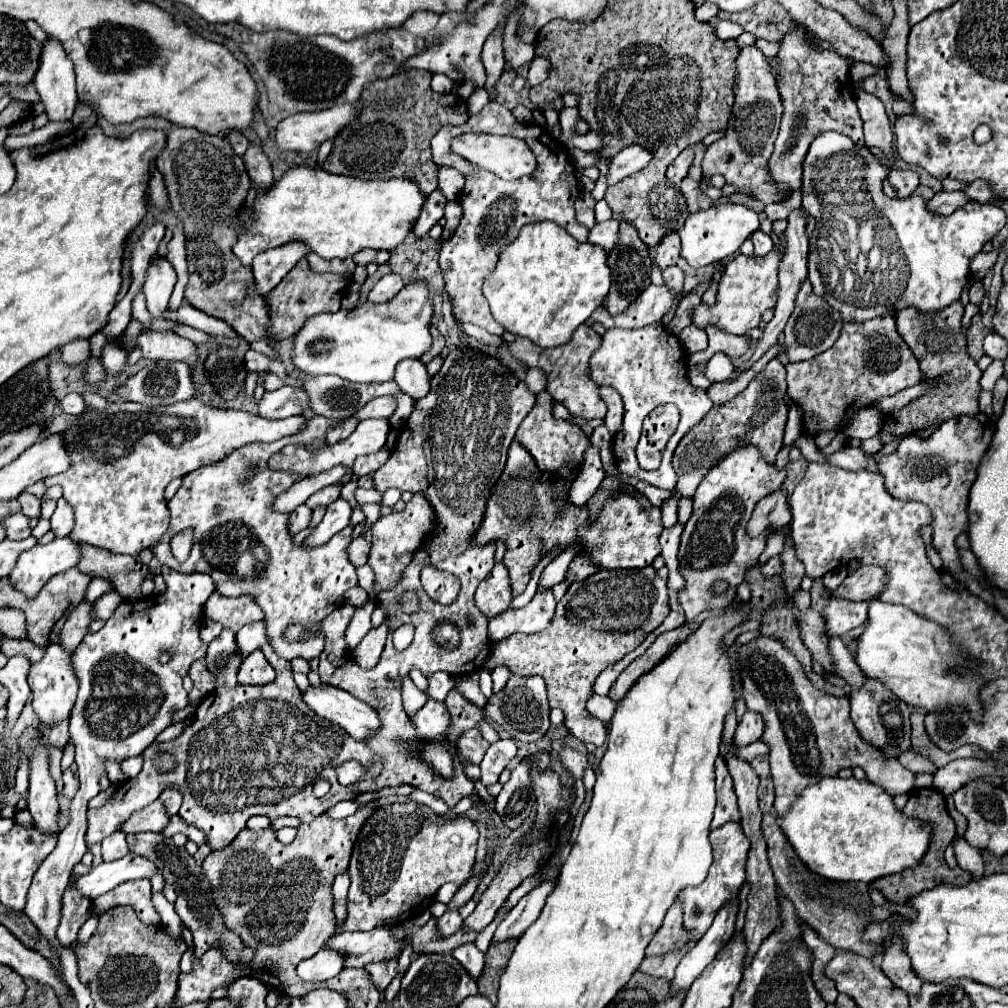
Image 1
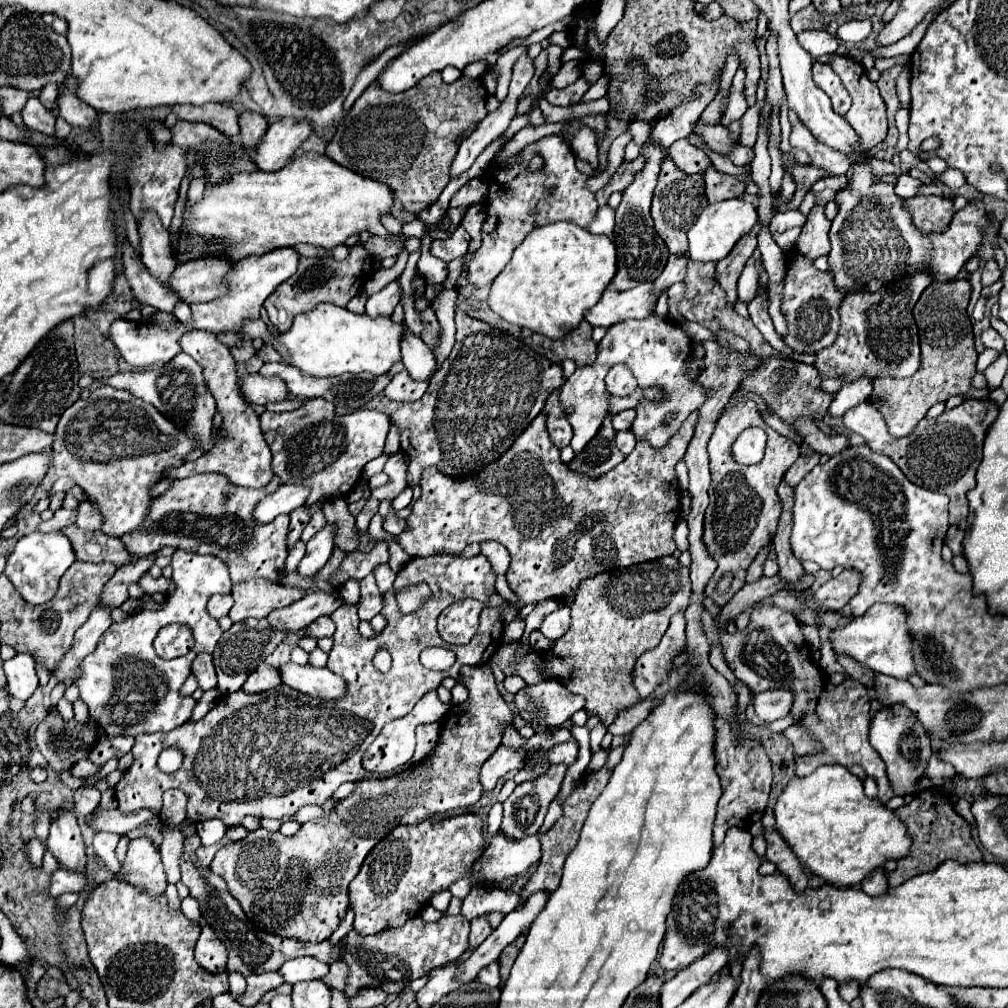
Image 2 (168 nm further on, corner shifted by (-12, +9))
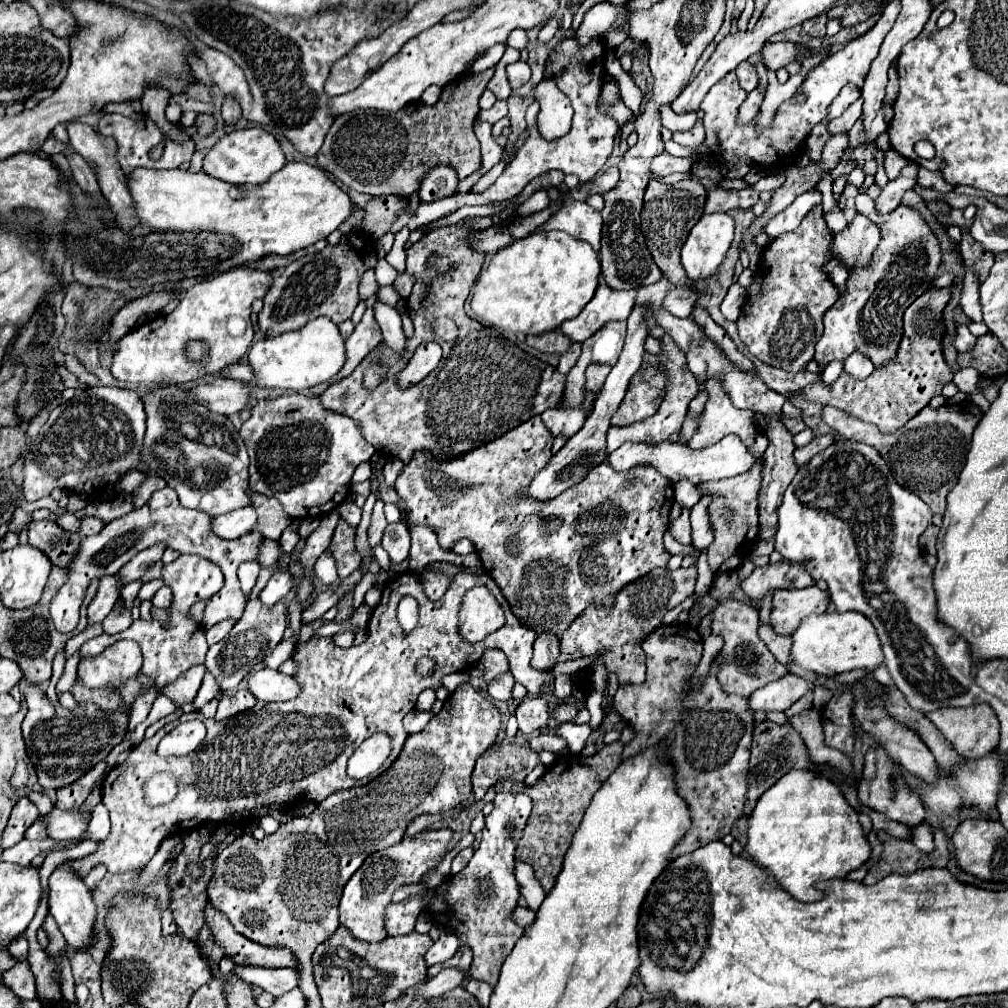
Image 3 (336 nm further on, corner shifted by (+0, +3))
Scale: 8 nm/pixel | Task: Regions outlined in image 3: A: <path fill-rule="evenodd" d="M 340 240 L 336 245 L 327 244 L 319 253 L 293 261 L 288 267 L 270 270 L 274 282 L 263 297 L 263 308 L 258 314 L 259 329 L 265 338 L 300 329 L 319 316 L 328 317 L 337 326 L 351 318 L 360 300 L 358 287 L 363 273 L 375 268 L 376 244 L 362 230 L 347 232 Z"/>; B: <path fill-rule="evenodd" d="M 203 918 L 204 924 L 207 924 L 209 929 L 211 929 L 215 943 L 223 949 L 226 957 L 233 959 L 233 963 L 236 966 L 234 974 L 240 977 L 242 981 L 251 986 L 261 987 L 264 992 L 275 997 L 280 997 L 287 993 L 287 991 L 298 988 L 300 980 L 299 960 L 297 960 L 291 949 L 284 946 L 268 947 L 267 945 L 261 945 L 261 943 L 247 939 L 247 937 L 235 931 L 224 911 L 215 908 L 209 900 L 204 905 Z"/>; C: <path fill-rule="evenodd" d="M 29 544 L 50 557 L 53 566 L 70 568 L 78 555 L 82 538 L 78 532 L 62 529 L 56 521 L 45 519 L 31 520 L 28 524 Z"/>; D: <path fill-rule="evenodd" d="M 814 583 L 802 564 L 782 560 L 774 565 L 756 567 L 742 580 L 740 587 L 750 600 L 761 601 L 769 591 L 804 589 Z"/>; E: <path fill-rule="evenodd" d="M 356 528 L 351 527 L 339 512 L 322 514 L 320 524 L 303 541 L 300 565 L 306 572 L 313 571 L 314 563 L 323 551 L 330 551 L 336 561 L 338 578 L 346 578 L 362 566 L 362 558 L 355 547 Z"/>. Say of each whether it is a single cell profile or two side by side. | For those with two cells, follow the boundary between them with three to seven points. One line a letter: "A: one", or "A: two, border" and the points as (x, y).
A: one
B: two, border (236, 966), (267, 968), (297, 968)
C: one
D: one
E: two, border (340, 518), (333, 529), (328, 549)

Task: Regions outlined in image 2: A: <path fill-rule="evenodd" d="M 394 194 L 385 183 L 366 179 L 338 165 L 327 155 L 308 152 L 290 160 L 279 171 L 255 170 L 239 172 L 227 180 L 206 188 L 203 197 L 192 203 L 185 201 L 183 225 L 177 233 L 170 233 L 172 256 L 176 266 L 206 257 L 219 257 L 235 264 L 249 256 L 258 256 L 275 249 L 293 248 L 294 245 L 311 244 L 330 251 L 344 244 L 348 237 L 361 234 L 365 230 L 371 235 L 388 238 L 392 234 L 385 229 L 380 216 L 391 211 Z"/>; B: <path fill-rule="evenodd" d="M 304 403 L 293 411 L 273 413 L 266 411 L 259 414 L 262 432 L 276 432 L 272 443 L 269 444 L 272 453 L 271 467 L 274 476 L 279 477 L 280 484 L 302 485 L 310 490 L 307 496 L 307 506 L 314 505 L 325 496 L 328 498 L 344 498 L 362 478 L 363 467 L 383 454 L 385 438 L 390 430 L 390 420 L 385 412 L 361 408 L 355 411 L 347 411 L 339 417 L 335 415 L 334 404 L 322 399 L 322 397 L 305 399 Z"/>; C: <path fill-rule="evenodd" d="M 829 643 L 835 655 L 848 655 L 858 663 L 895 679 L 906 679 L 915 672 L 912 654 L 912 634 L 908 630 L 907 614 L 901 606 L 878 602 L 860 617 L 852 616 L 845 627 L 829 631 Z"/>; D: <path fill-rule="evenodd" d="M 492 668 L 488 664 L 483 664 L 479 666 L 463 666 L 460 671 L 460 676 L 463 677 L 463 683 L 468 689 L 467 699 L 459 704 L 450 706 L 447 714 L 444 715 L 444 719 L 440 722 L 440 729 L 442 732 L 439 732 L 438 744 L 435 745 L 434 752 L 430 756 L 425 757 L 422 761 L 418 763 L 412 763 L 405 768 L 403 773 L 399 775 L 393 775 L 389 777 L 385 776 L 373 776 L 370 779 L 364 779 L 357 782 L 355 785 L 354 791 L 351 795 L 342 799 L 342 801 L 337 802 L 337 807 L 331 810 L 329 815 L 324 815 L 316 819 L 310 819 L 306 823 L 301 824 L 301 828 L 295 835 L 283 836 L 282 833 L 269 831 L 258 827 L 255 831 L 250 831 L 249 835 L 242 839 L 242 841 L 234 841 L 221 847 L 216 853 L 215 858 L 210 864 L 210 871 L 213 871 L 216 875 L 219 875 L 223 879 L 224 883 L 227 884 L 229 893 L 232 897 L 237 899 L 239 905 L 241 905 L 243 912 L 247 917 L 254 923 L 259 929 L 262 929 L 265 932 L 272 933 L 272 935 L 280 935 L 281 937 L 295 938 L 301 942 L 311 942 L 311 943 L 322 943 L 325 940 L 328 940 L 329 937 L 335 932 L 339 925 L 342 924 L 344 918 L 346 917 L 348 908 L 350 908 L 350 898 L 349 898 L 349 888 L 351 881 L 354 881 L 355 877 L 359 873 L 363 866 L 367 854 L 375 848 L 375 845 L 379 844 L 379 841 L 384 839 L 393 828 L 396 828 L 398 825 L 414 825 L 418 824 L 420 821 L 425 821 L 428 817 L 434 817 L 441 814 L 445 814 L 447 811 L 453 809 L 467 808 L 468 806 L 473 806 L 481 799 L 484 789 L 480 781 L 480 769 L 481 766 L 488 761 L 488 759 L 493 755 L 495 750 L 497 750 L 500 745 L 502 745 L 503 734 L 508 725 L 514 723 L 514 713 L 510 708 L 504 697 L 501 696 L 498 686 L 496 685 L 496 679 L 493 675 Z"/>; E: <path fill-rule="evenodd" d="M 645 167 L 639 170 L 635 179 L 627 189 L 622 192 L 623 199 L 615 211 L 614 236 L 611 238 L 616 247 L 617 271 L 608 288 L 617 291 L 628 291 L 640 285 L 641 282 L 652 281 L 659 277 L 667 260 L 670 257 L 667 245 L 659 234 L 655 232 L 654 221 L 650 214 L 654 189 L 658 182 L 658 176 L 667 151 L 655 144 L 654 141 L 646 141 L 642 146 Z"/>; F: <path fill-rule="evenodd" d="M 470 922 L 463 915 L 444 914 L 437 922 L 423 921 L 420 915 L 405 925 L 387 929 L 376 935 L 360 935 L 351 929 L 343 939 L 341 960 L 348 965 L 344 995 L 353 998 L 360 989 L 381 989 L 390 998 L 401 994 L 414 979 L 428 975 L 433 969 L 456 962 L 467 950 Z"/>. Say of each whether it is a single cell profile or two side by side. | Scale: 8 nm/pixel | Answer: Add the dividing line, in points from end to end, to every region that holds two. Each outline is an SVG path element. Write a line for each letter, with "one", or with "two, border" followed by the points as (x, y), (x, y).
A: one
B: one
C: one
D: one
E: one
F: one

